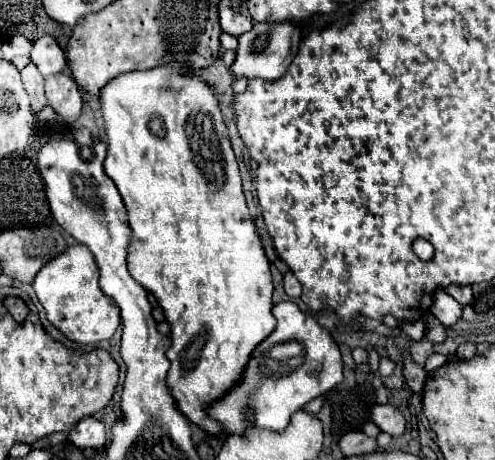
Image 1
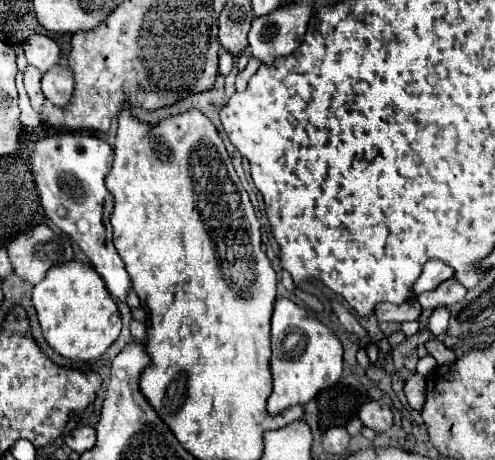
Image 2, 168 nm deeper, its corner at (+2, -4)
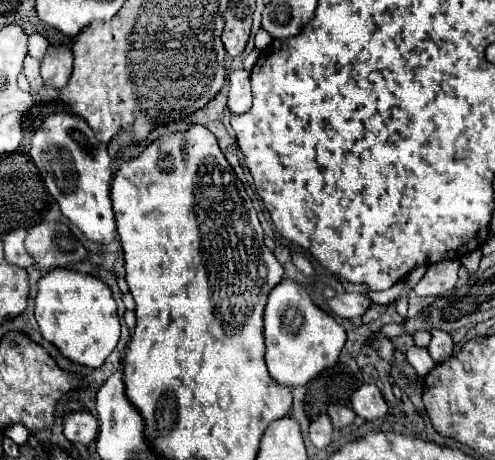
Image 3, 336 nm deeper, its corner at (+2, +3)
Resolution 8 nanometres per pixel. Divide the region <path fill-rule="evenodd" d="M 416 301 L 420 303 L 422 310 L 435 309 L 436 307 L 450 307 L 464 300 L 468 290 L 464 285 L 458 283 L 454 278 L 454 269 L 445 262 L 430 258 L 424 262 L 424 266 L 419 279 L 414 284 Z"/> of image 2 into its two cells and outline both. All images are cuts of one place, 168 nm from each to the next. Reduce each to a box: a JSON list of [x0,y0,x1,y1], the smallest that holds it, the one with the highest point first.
[[414,258,454,296],[416,278,468,310]]

